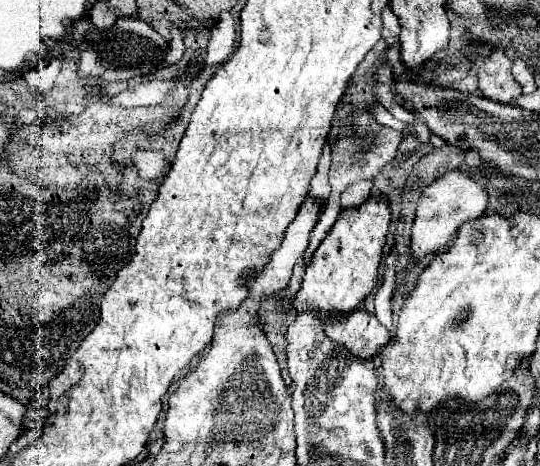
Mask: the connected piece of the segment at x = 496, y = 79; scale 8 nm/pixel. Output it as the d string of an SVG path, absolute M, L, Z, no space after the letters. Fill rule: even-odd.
M483 49L481 53L489 53L489 61L485 61L485 65L479 69L481 95L499 103L511 103L517 99L521 95L521 85L511 75L511 59L507 59L501 49L495 53Z

